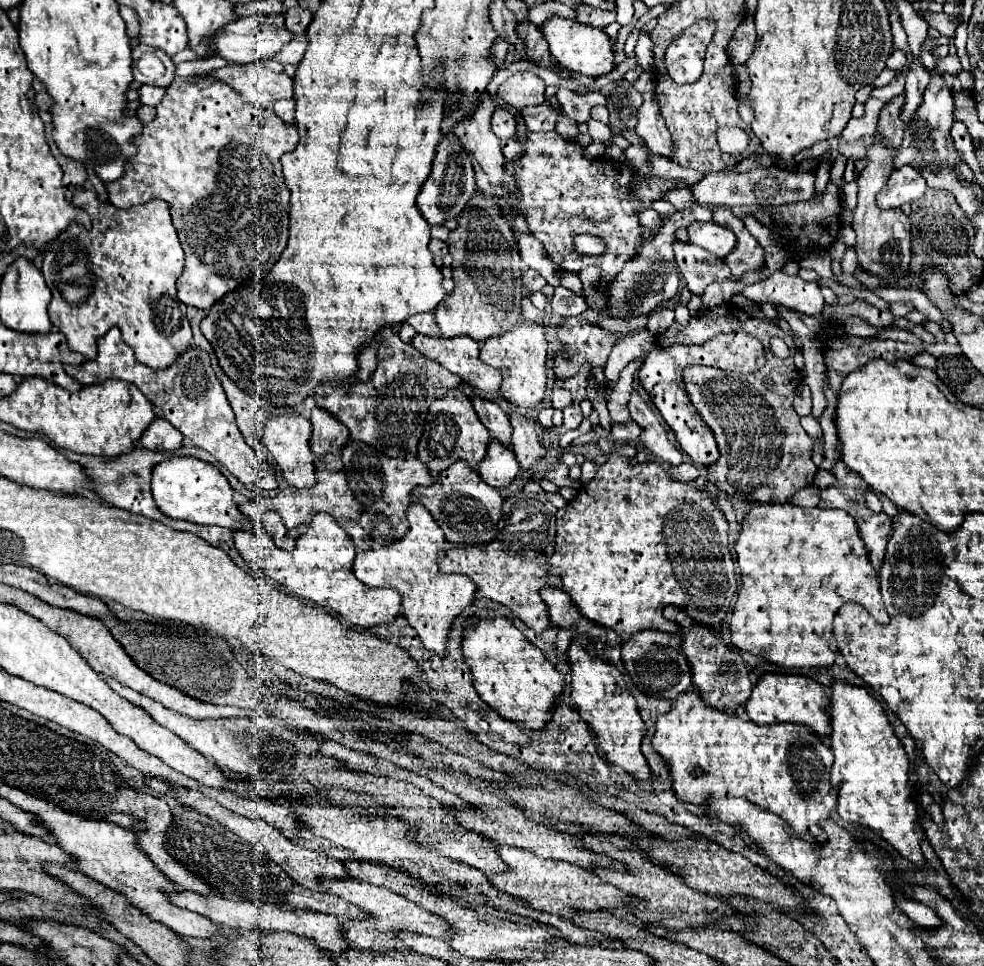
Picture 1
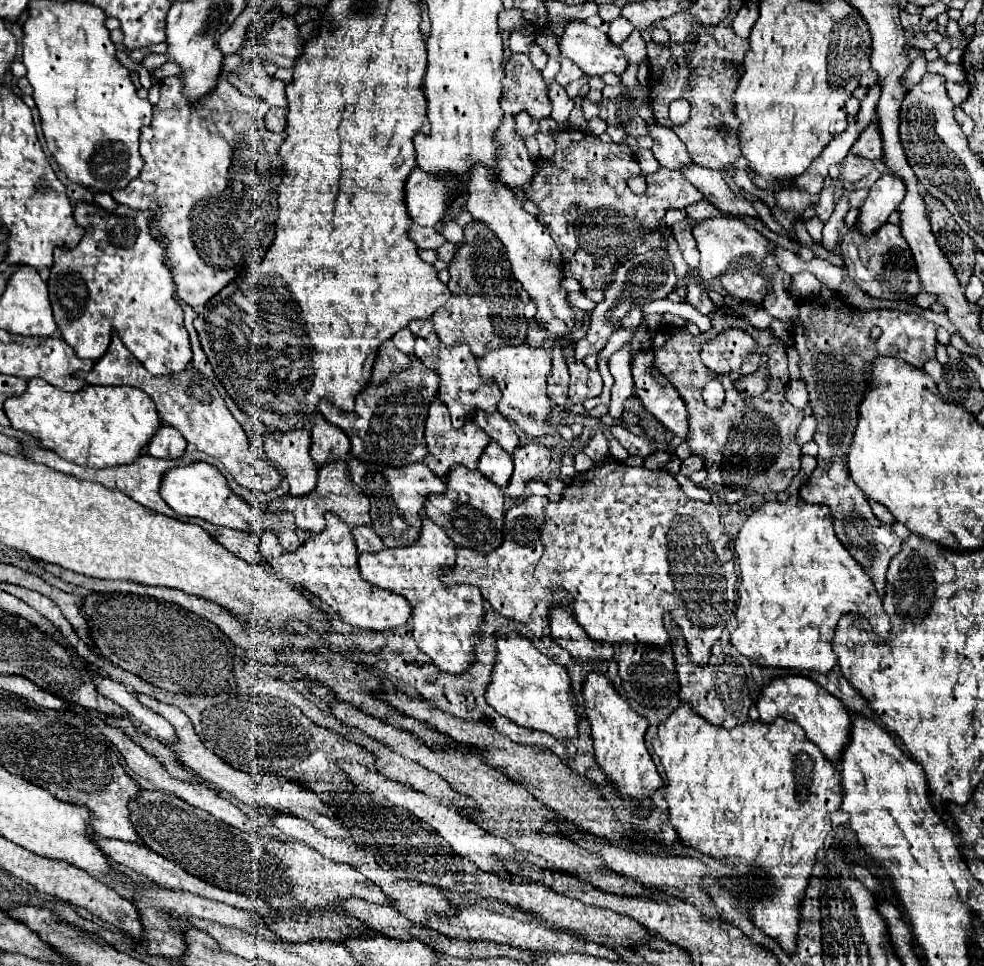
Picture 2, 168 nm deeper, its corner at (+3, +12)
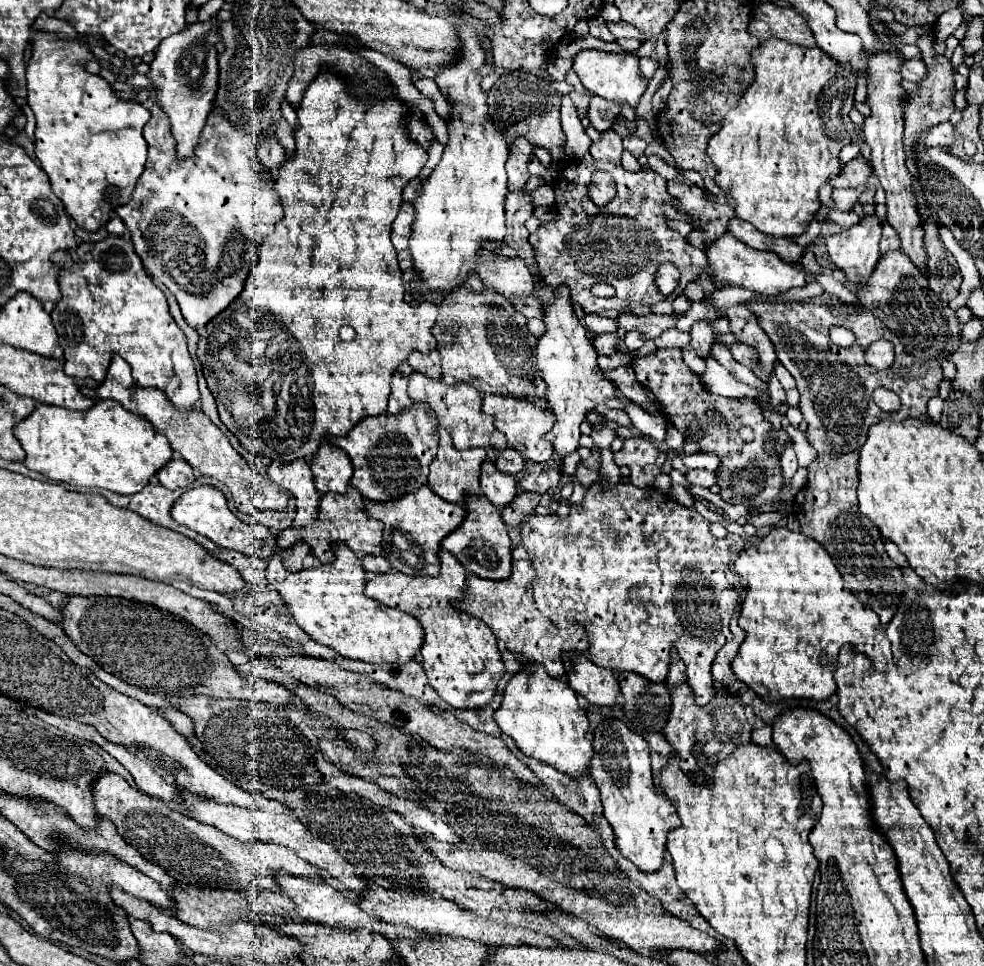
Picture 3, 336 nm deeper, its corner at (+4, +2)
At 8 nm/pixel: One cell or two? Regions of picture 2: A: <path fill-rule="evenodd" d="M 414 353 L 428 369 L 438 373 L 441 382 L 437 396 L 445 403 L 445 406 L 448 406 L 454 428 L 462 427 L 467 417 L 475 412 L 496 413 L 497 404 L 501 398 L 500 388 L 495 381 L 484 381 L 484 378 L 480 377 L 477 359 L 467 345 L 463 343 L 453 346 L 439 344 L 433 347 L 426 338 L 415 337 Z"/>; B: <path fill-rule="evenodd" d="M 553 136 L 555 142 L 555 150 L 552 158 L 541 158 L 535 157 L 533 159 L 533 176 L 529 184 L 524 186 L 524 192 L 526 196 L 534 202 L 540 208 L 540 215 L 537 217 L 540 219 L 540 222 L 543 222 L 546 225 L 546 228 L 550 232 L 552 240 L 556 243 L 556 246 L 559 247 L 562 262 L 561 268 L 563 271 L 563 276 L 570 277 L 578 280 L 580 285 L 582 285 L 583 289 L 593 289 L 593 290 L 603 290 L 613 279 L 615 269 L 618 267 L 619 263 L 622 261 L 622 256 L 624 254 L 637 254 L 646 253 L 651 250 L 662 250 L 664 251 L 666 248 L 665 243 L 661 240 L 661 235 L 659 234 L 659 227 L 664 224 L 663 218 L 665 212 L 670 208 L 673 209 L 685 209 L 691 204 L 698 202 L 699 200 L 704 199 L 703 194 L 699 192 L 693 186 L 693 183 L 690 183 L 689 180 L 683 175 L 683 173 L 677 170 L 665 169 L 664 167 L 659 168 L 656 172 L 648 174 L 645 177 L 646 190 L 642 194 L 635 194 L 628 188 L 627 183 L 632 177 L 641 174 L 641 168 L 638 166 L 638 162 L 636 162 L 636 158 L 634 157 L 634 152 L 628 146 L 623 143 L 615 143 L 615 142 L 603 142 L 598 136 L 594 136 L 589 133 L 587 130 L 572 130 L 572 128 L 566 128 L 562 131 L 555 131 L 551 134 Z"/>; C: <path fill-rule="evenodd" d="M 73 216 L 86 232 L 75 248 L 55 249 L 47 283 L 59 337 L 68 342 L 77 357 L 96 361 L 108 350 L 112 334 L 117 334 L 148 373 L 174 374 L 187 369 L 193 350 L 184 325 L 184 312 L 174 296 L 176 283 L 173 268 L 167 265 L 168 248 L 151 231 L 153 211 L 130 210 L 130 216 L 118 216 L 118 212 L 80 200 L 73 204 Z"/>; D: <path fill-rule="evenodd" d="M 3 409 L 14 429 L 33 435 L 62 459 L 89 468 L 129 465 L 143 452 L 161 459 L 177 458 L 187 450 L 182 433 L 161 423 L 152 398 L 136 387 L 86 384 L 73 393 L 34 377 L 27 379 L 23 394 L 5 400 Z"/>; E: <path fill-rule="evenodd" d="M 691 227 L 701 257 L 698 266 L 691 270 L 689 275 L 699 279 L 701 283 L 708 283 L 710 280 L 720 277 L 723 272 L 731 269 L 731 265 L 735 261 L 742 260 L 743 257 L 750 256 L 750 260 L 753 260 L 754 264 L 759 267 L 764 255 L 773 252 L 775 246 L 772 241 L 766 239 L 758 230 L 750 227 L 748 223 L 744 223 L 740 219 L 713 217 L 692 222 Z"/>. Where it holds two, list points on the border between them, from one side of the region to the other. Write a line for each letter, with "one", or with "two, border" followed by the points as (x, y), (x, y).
A: one
B: one
C: one
D: two, border (161, 423), (146, 444), (146, 451)
E: one

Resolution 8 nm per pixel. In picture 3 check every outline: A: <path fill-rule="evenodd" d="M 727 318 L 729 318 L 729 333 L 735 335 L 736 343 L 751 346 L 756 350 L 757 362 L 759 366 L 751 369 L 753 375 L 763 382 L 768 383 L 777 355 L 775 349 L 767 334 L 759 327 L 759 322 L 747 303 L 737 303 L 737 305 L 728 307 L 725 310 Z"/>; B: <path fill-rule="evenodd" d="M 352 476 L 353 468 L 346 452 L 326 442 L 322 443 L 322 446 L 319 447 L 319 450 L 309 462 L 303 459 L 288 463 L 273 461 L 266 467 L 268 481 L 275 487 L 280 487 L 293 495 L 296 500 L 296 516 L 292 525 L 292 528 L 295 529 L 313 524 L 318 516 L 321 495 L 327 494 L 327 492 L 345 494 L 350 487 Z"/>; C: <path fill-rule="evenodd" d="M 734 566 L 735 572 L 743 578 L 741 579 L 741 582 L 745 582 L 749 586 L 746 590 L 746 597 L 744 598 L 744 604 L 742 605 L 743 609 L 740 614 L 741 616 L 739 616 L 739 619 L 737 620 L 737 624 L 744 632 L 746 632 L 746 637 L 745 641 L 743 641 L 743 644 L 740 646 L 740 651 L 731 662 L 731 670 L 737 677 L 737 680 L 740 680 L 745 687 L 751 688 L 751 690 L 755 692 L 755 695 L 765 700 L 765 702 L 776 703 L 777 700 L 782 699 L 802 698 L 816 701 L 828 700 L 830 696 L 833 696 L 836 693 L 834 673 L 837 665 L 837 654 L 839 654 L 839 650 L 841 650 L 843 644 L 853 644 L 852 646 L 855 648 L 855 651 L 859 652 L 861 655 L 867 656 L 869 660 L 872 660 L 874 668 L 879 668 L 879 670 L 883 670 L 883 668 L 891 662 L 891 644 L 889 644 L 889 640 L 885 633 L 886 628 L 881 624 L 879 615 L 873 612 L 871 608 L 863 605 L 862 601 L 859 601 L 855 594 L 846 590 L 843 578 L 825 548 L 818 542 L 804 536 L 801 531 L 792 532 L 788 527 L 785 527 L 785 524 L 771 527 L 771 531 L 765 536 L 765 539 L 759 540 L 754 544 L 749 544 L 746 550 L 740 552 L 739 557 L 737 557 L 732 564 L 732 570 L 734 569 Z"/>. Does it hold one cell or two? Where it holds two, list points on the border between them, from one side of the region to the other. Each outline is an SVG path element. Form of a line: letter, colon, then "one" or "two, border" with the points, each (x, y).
A: one
B: two, border (309, 462), (314, 485), (321, 494)
C: one

